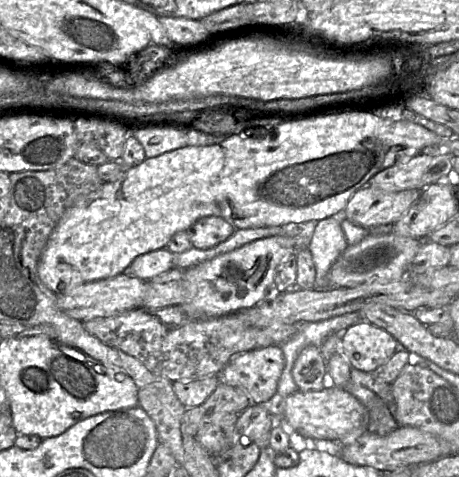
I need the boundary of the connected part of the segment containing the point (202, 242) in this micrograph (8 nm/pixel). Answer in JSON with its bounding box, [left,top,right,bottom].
[187,216,236,249]

